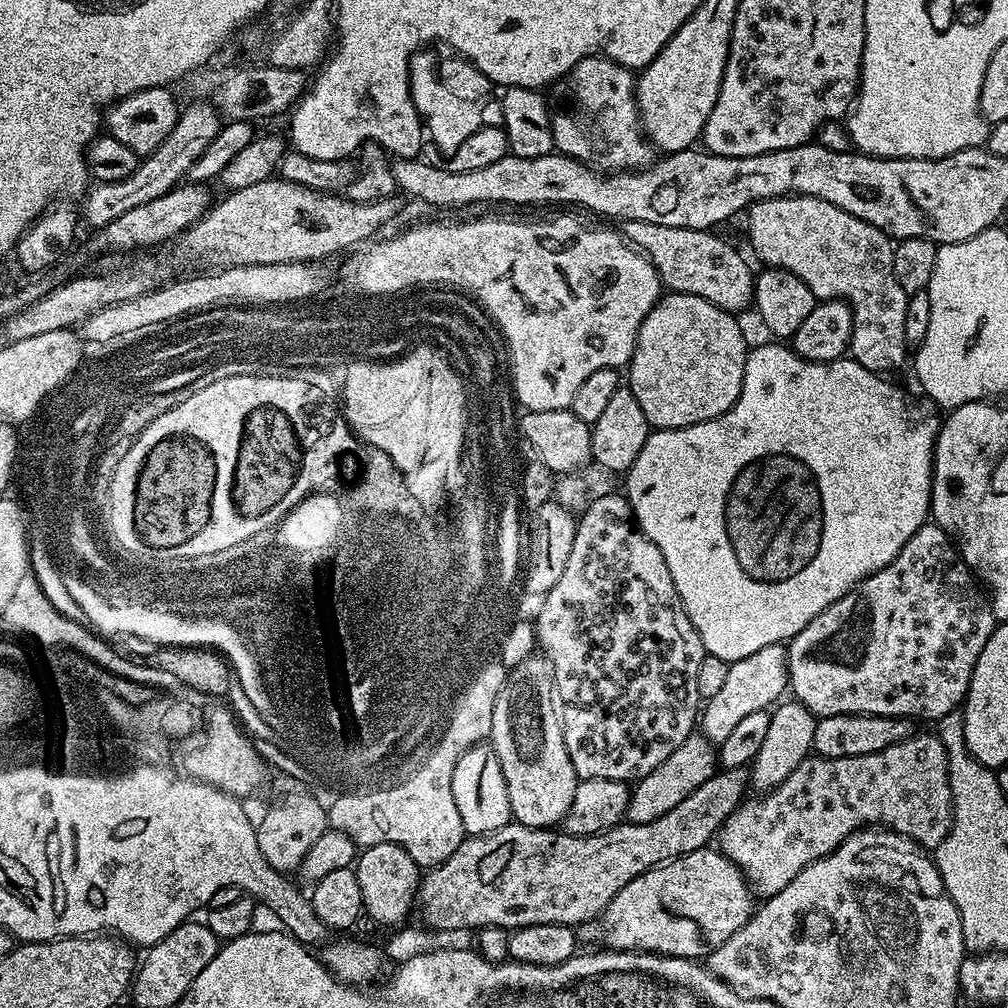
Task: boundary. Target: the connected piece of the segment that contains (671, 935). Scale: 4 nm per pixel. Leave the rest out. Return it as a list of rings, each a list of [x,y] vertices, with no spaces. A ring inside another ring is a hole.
[[[709,846],[658,864],[622,886],[594,927],[601,945],[613,952],[656,952],[696,960],[746,926],[754,911],[752,900],[754,893],[740,867]]]

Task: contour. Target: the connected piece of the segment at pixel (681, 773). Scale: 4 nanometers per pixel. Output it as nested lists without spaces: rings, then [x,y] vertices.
[[[702,734],[688,736],[686,742],[682,742],[682,746],[678,746],[678,750],[674,750],[674,754],[670,754],[662,766],[658,766],[658,770],[646,774],[646,778],[639,780],[631,789],[627,823],[645,824],[662,818],[662,814],[674,810],[678,802],[684,801],[689,794],[694,794],[694,790],[698,790],[698,786],[702,786],[702,782],[706,782],[706,778],[713,776],[717,770],[718,752],[714,745]]]

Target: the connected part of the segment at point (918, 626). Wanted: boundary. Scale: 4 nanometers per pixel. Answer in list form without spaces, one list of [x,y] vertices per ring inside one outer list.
[[[925,522],[921,528],[902,546],[902,550],[882,570],[873,576],[867,576],[854,590],[850,590],[838,602],[826,606],[814,622],[810,622],[792,640],[787,641],[788,649],[788,686],[794,699],[806,706],[816,717],[821,716],[894,716],[907,718],[913,722],[932,720],[938,722],[946,714],[957,711],[964,703],[968,692],[968,683],[974,674],[974,666],[978,662],[978,654],[982,654],[982,646],[990,642],[990,634],[997,626],[997,618],[992,613],[992,606],[985,589],[978,583],[971,568],[965,564],[952,538],[945,534],[934,522]]]

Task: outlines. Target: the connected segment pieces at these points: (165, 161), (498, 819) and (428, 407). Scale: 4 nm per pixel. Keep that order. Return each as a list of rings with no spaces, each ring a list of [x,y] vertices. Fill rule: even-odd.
[[[211,102],[185,107],[174,130],[170,130],[166,142],[162,142],[162,146],[158,146],[158,150],[154,150],[149,156],[143,157],[134,174],[130,174],[130,178],[122,178],[122,182],[96,182],[87,189],[88,201],[84,204],[84,212],[82,208],[83,223],[85,220],[92,230],[104,228],[114,222],[114,218],[134,210],[134,206],[143,206],[146,202],[154,202],[154,198],[162,198],[162,194],[175,188],[187,177],[184,175],[203,158],[204,151],[219,138],[220,123],[222,117],[216,105]]]
[[[487,743],[477,744],[466,750],[454,766],[454,803],[462,814],[462,826],[468,836],[484,836],[505,828],[512,820],[510,794],[506,794],[506,778],[502,778],[502,766],[496,752]]]
[[[410,356],[408,360],[401,360],[398,357],[391,361],[370,360],[361,364],[362,366],[352,369],[345,378],[342,390],[348,397],[342,402],[342,412],[352,431],[363,442],[370,438],[369,444],[387,454],[401,475],[412,475],[417,471],[428,472],[428,468],[420,468],[416,464],[404,464],[404,452],[412,452],[412,456],[416,456],[416,460],[420,462],[422,454],[428,450],[428,456],[432,456],[432,460],[440,460],[440,468],[446,470],[448,448],[460,446],[462,394],[458,378],[452,374],[448,366],[444,366],[442,356],[436,356],[436,364],[428,364],[428,368],[424,368],[424,380],[416,380],[416,356]]]

